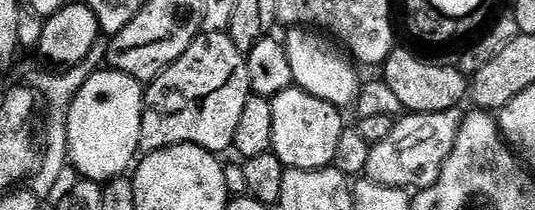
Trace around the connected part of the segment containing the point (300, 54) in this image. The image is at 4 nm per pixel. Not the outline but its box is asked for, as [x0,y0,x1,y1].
[282,26,358,109]

